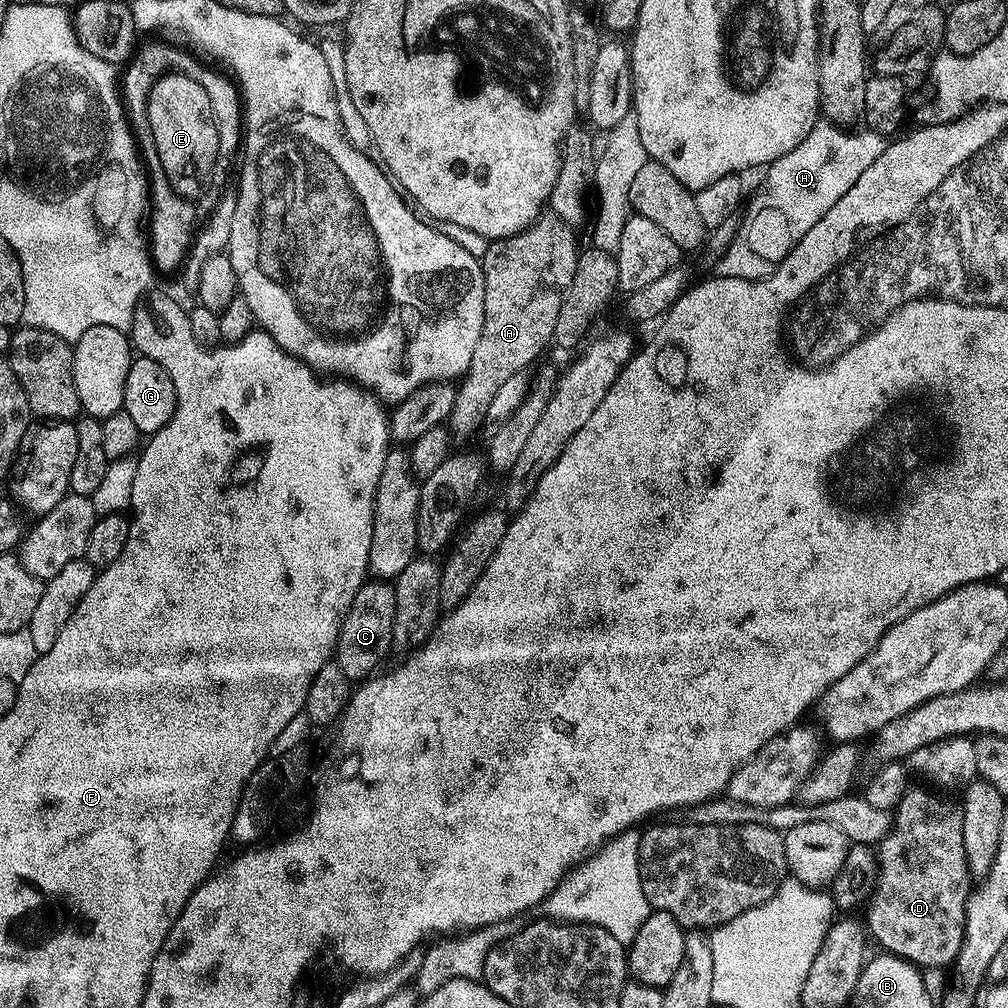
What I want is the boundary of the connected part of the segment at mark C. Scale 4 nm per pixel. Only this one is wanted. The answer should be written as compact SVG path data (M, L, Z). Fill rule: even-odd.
M379 578L369 579L354 594L350 610L342 622L334 653L334 663L342 666L342 674L353 682L363 682L377 671L376 668L392 652L392 631L394 630L395 587Z

